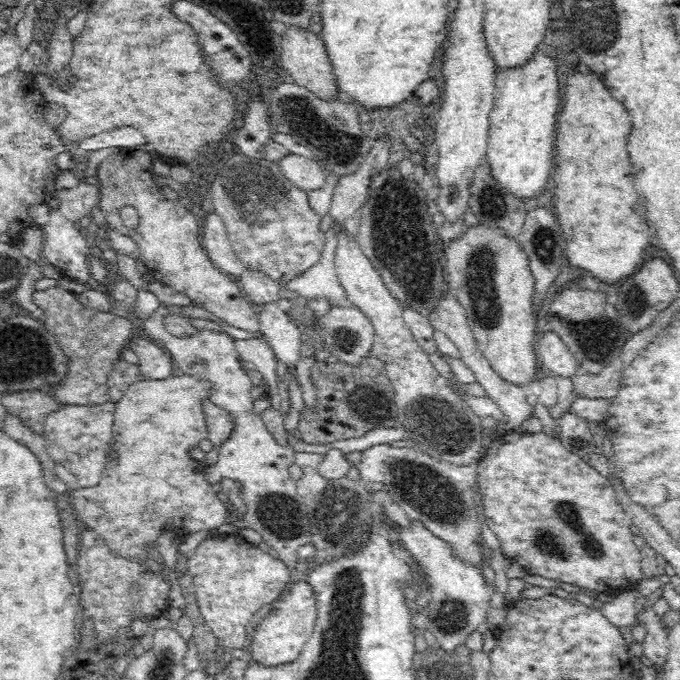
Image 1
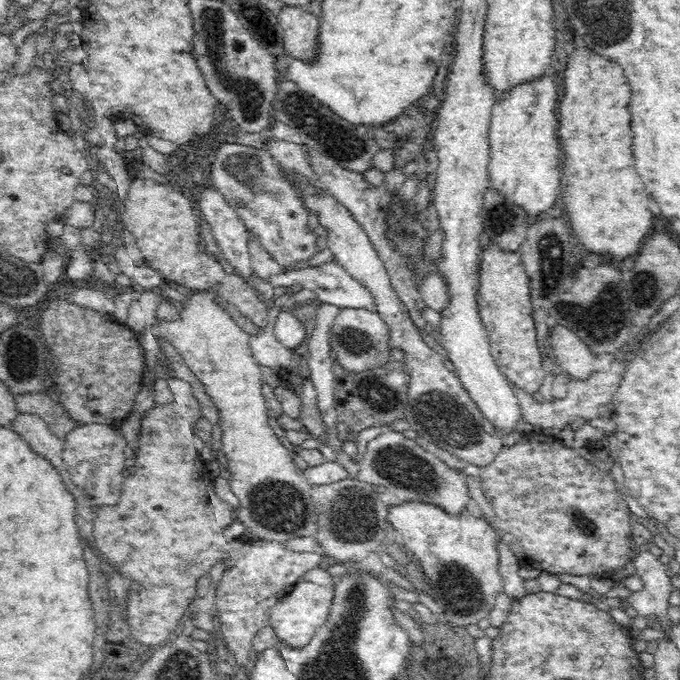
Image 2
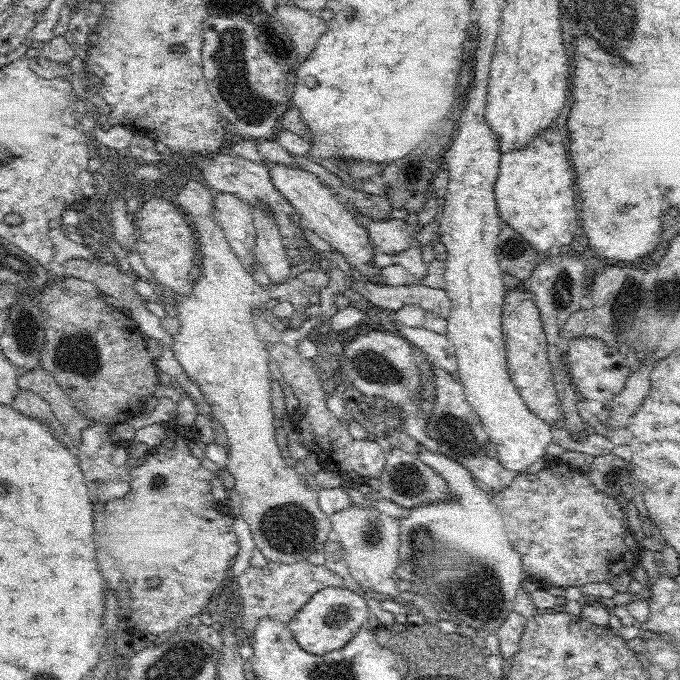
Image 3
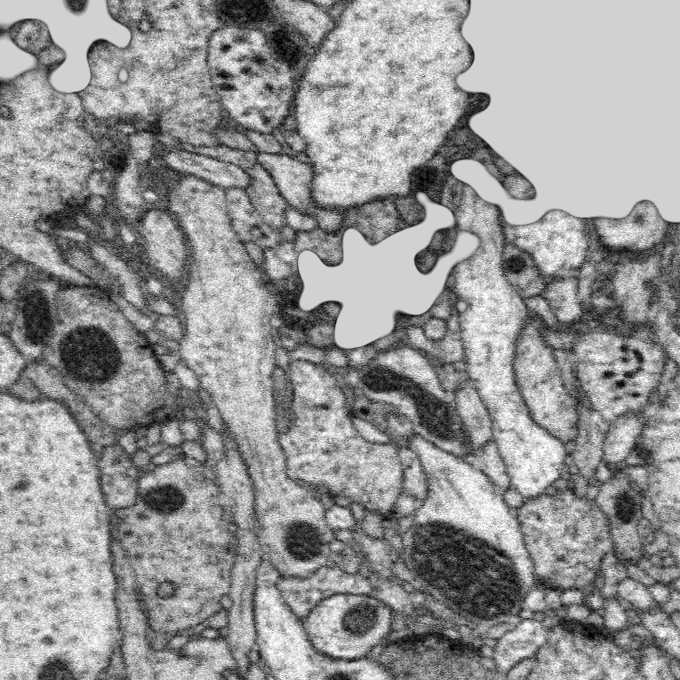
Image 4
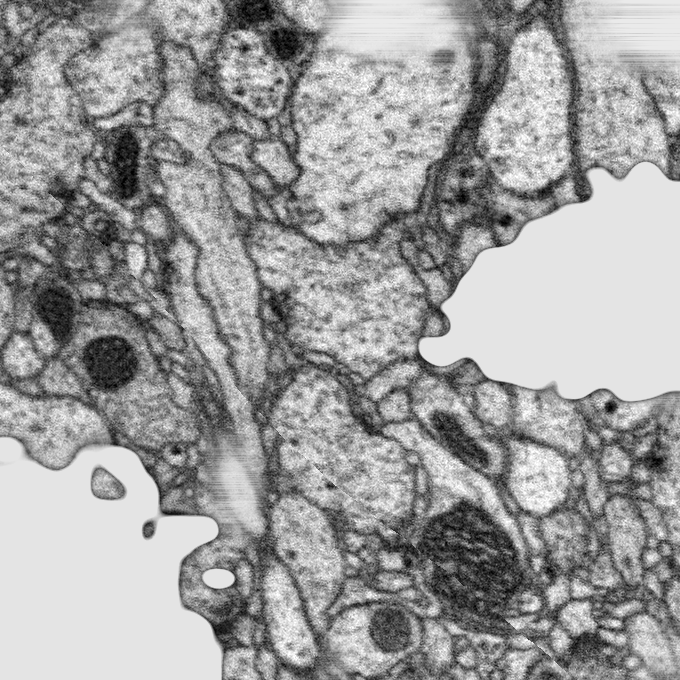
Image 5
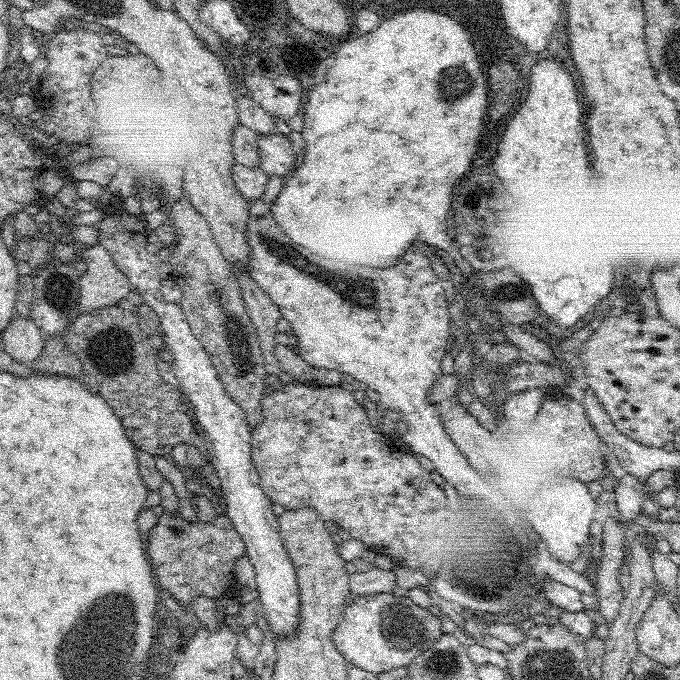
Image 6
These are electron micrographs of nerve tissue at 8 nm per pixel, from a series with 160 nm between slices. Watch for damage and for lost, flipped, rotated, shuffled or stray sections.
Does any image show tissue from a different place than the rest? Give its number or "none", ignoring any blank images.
none

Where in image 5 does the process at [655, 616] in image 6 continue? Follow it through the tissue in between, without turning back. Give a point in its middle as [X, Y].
[647, 639]

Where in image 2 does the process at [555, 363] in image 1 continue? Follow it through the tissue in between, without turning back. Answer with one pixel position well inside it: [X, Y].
[567, 349]

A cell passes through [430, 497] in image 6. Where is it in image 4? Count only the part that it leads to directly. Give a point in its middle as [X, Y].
[322, 446]

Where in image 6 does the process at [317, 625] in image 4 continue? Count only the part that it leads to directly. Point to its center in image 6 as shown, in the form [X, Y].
[378, 633]

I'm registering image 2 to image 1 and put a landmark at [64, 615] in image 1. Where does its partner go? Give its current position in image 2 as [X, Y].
[68, 627]

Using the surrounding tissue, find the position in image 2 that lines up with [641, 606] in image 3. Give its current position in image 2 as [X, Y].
[637, 594]

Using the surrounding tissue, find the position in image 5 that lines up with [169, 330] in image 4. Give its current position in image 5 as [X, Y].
[177, 338]

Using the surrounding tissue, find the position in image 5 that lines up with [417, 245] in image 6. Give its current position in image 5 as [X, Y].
[409, 237]

